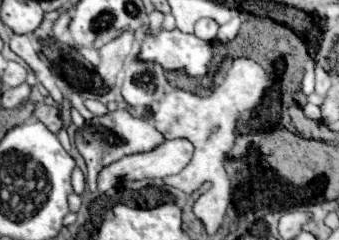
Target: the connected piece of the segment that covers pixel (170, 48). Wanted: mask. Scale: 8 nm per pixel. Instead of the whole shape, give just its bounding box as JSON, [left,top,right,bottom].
[139,29,211,77]

